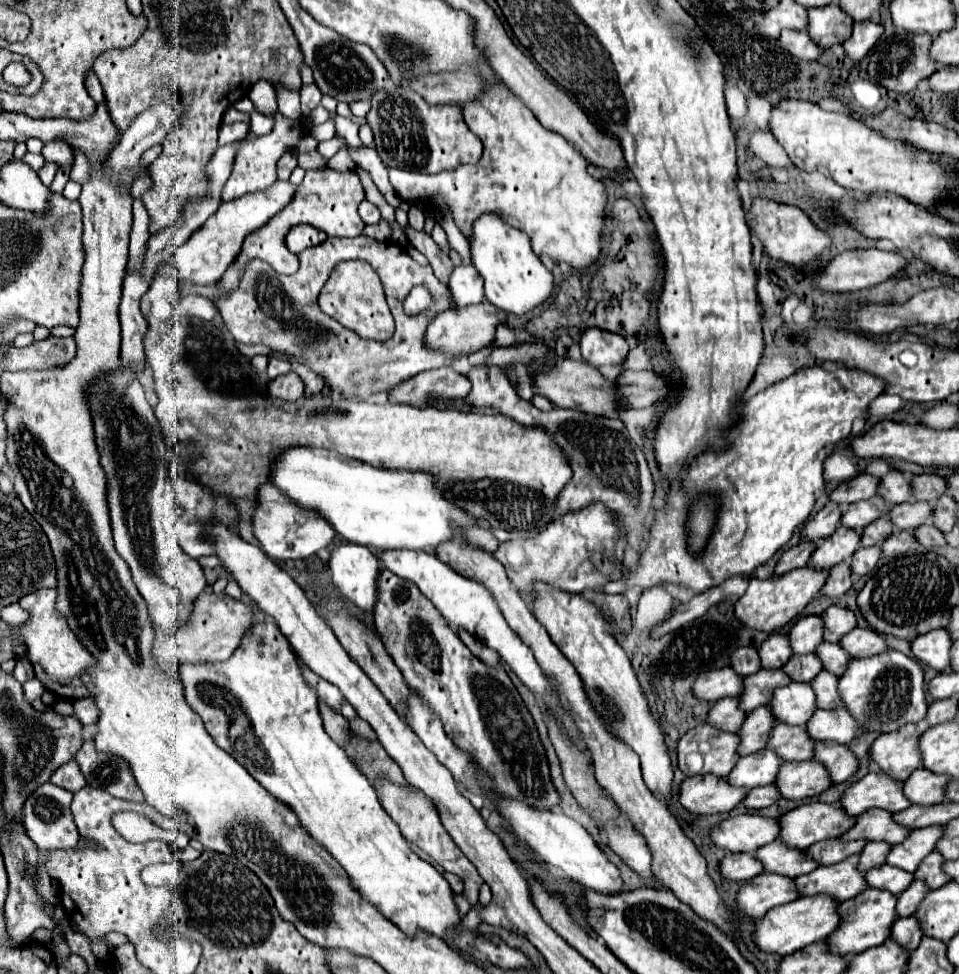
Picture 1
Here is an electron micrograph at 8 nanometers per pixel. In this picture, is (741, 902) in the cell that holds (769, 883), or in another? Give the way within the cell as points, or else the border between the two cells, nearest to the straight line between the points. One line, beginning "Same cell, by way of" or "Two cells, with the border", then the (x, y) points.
Same cell, by way of (756, 890)

